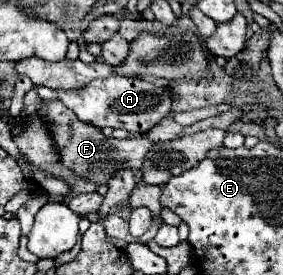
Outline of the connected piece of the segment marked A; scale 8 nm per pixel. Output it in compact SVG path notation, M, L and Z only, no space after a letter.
M107 77L107 79L97 79L85 85L83 89L77 91L65 91L65 93L55 93L43 85L33 87L41 99L61 99L65 107L69 107L81 121L93 123L97 127L123 127L129 133L145 135L149 129L153 129L163 117L171 113L171 107L175 105L177 97L173 97L171 87L157 89L153 83L139 79L139 77Z

